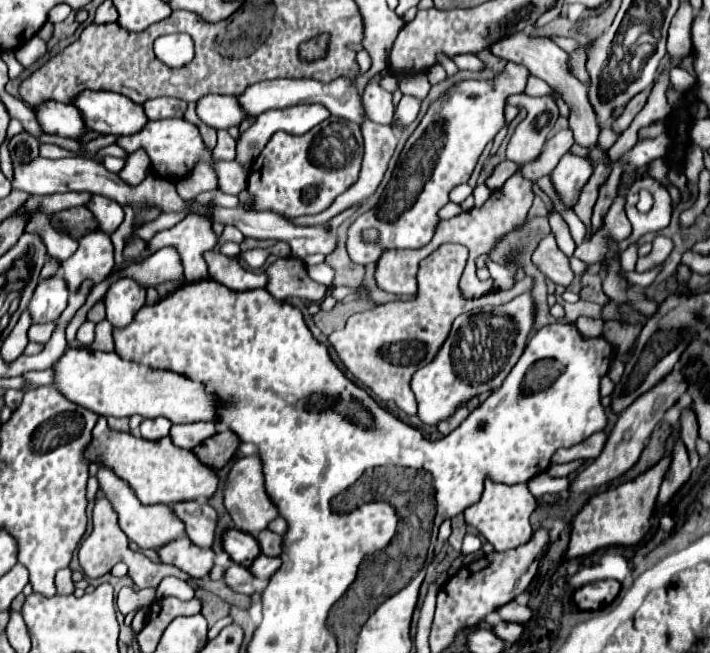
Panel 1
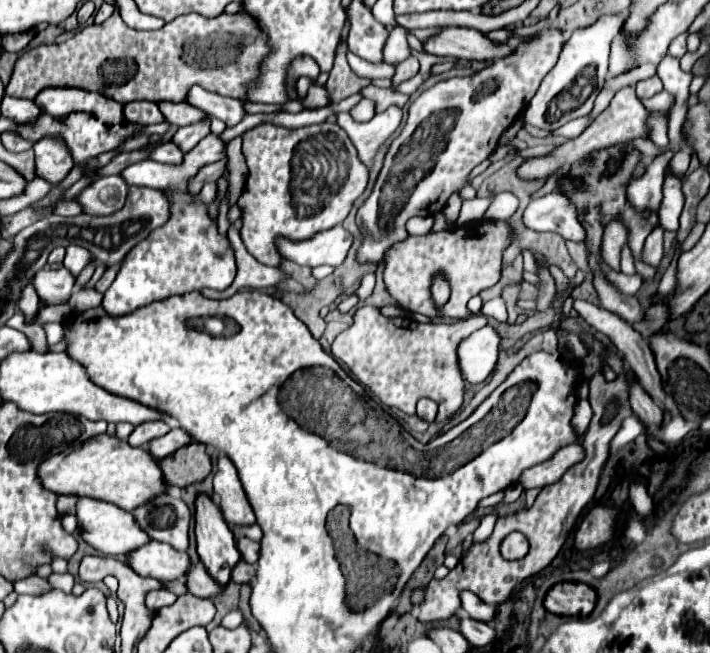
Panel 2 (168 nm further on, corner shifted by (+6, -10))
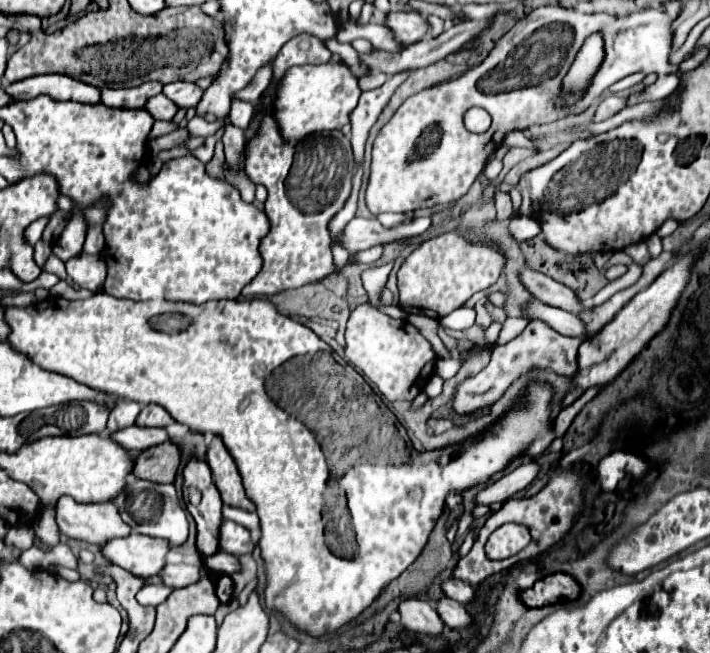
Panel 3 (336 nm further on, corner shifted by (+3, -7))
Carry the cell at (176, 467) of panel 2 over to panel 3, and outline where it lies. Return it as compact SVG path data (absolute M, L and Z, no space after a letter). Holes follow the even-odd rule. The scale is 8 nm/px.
M161 443L135 455L133 475L153 483L173 483L179 467L179 449L173 443Z

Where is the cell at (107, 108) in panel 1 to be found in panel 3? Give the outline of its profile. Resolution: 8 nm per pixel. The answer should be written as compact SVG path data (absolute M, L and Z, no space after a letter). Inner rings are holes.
M35 75L15 81L5 87L5 93L13 99L33 99L33 95L49 95L61 101L81 101L99 103L99 89L81 83L69 75Z

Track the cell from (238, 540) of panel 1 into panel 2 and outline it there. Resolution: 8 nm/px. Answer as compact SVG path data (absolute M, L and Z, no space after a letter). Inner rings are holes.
M208 498L196 500L196 548L210 576L222 586L230 582L232 568L242 560L230 526L224 522L220 508Z

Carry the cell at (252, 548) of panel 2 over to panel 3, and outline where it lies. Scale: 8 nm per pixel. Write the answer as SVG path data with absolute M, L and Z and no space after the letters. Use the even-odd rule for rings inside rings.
M223 519L221 523L221 535L219 535L219 549L225 553L231 553L235 557L251 553L253 549L253 541L251 535L245 527Z

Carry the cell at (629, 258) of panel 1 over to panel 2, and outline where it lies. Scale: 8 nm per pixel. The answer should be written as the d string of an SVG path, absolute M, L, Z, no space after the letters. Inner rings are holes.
M606 272L606 279L612 280L620 290L622 290L623 294L636 294L638 292L638 288L642 286L642 278L640 276L626 276L626 274L622 274L622 272Z

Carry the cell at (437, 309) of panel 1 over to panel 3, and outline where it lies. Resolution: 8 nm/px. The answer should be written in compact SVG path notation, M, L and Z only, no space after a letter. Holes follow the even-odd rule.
M359 305L347 321L345 361L364 376L386 401L411 401L429 381L437 355L431 343L407 321L395 321L373 305Z

